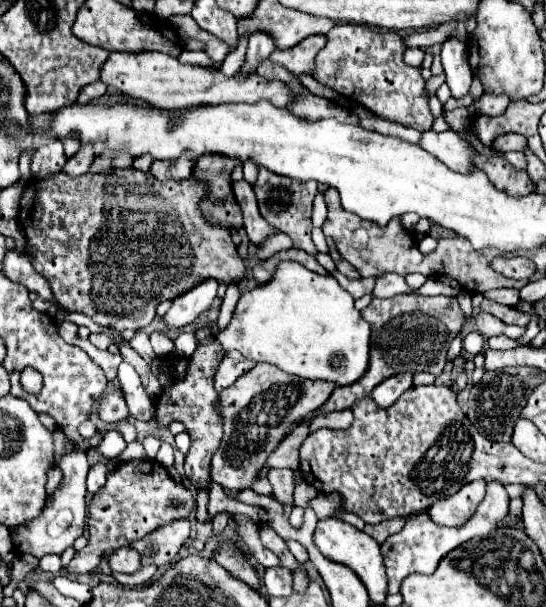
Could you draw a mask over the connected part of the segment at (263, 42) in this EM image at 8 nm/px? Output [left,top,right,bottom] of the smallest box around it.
[235,32,275,76]

